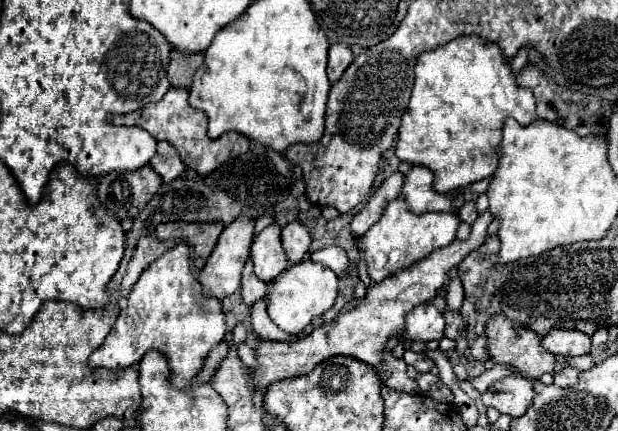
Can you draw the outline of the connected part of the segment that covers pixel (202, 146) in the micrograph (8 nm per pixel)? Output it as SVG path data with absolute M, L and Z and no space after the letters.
M170 87L168 93L158 103L152 103L144 109L138 109L138 111L126 113L126 115L110 115L108 119L114 125L138 125L138 127L146 129L148 133L152 133L158 141L172 143L178 149L186 167L198 171L200 175L208 175L210 171L214 171L216 167L226 163L232 155L240 155L242 151L246 151L248 137L244 137L236 131L230 131L218 139L210 139L206 133L206 115L202 111L190 107L188 97L190 97L188 89Z

